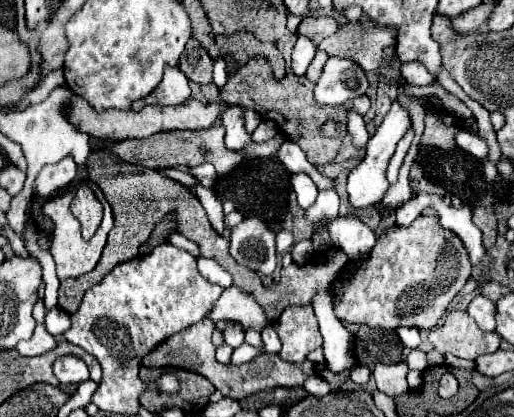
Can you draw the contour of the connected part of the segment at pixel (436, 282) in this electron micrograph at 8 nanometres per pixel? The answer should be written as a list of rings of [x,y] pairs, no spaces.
[[[419,215],[411,225],[391,225],[381,233],[375,247],[365,259],[353,259],[355,271],[341,283],[341,279],[333,281],[333,313],[341,321],[361,323],[381,329],[397,329],[397,327],[417,327],[429,329],[439,323],[447,305],[459,295],[471,277],[471,263],[461,239],[439,225],[435,215]]]

